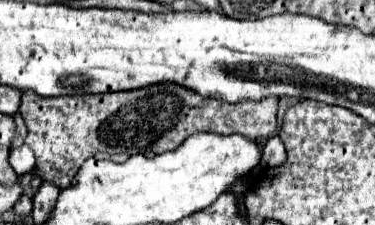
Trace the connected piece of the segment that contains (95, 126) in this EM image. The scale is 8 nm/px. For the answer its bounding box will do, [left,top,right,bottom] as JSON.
[18,83,278,191]

